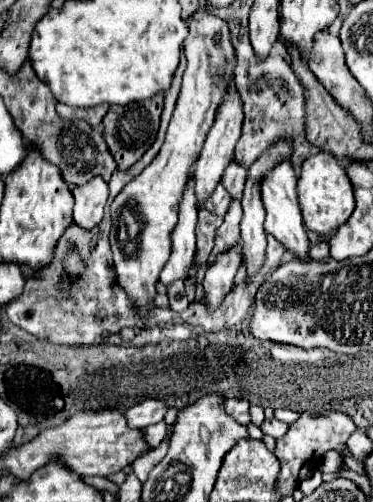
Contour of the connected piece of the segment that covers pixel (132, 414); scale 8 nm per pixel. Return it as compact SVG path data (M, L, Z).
M147 399L147 401L127 409L125 411L125 421L131 429L145 429L153 423L159 423L163 419L165 411L167 411L167 407L161 401Z

